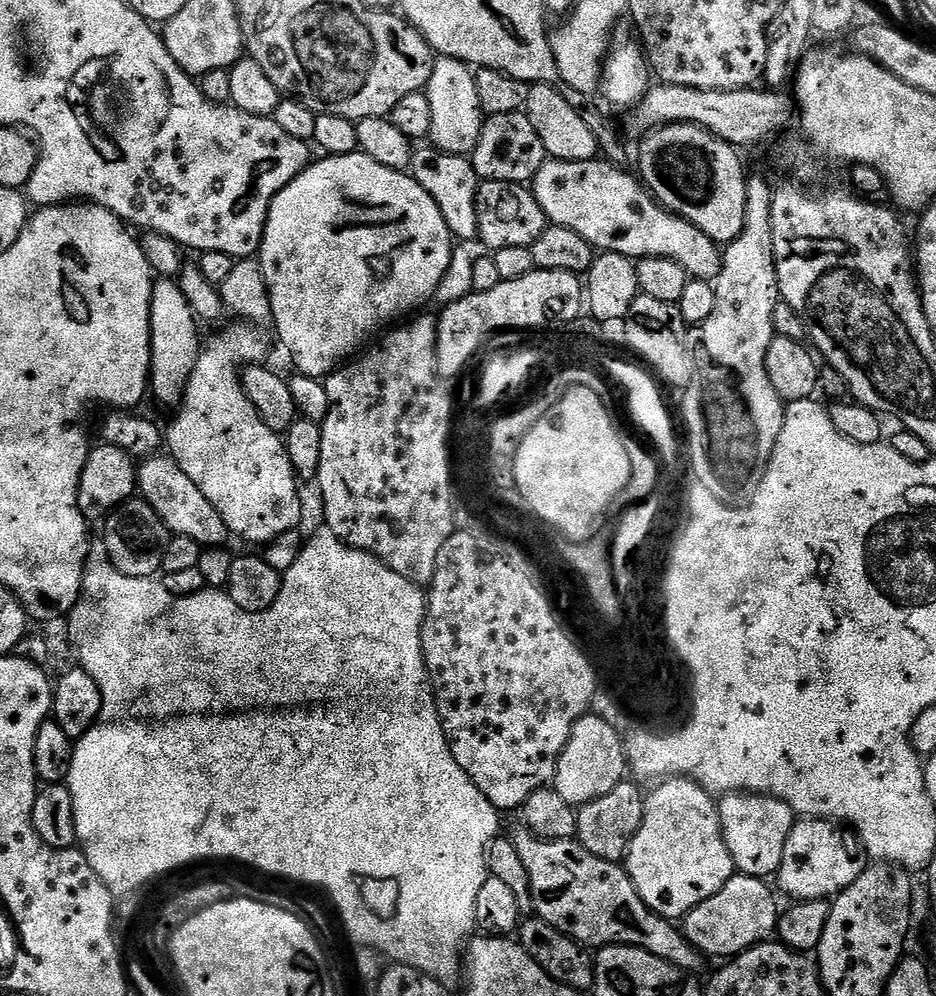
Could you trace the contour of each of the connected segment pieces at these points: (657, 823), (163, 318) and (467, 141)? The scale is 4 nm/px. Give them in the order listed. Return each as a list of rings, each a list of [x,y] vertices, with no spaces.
[[[668,778],[653,788],[656,789],[652,793],[647,793],[642,826],[626,857],[626,871],[642,902],[646,902],[650,910],[664,919],[676,922],[706,902],[706,898],[718,894],[718,890],[722,890],[722,886],[726,886],[728,879],[736,872],[736,864],[726,848],[720,825],[720,810],[713,793],[687,778]]]
[[[160,278],[152,285],[150,304],[150,330],[152,331],[152,375],[150,396],[160,404],[179,406],[184,402],[184,392],[188,389],[194,366],[202,351],[198,321],[186,294],[182,294],[177,281]]]
[[[440,58],[433,63],[430,82],[427,86],[430,98],[431,147],[439,152],[468,156],[478,146],[482,126],[486,119],[478,100],[476,73],[460,60]]]

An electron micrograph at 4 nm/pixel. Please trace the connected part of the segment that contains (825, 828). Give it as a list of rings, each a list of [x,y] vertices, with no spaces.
[[[800,818],[788,839],[778,881],[781,890],[793,896],[793,901],[831,901],[846,891],[864,873],[865,867],[866,852],[853,829],[834,820]]]

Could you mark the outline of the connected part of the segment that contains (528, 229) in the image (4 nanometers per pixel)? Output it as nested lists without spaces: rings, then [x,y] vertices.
[[[481,180],[476,191],[478,210],[478,240],[484,243],[489,253],[506,250],[506,246],[531,248],[544,231],[549,228],[547,214],[538,206],[538,198],[531,187],[514,182],[494,182]]]

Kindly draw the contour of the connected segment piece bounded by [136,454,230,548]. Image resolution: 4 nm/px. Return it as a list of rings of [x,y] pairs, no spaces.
[[[171,455],[152,456],[139,465],[136,474],[139,495],[166,522],[173,536],[194,538],[204,548],[218,548],[227,545],[230,533],[226,522],[222,522],[222,514],[214,510],[210,498],[198,490],[198,486],[182,470],[182,466]]]

